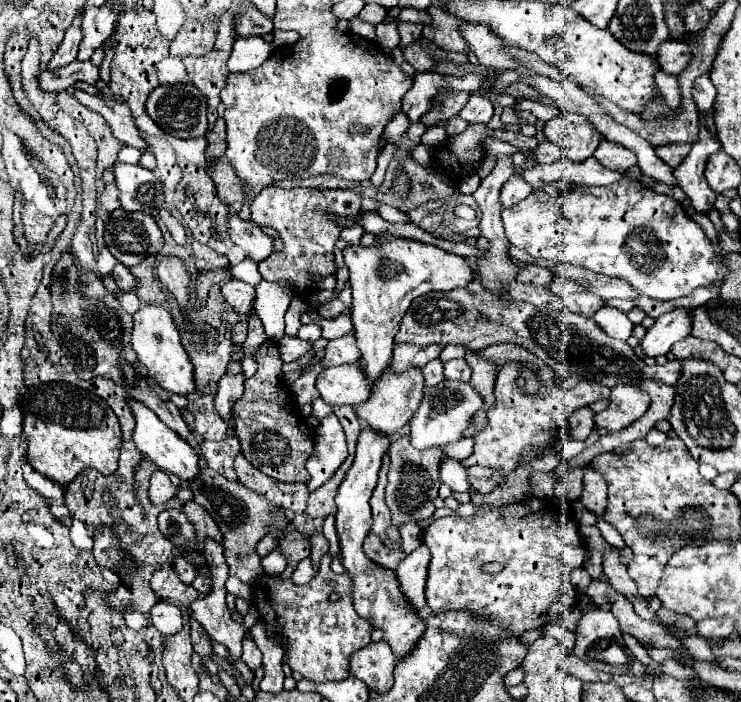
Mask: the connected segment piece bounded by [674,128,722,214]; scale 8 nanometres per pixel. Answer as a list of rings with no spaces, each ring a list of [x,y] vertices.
[[[702,128],[700,140],[696,144],[692,144],[690,154],[674,170],[680,188],[690,198],[692,208],[700,214],[708,214],[710,210],[714,210],[716,194],[708,188],[708,184],[704,180],[704,168],[706,168],[708,156],[718,150],[722,150],[722,146],[716,140],[716,136],[712,136],[706,128]]]

